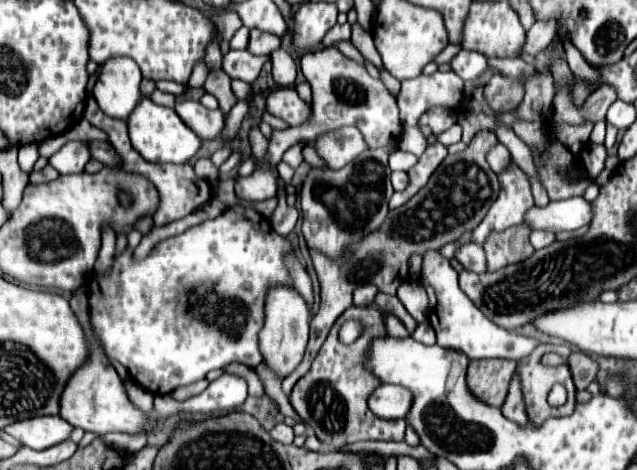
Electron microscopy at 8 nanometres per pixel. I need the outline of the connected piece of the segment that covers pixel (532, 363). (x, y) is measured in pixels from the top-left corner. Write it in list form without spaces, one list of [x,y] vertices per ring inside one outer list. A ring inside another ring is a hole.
[[[542,343],[542,345],[540,345],[530,357],[526,357],[526,359],[522,361],[522,365],[518,367],[518,373],[520,373],[522,383],[524,383],[524,399],[528,401],[528,417],[530,417],[530,421],[536,421],[536,425],[540,425],[540,421],[546,421],[548,417],[564,417],[564,415],[572,413],[572,409],[574,409],[574,405],[576,405],[576,397],[574,397],[576,389],[574,389],[574,383],[572,383],[572,375],[570,375],[568,365],[556,365],[556,367],[544,365],[544,363],[542,363],[542,357],[544,357],[546,353],[558,353],[558,355],[562,355],[562,357],[566,357],[566,355],[570,355],[570,347],[566,347],[566,345],[562,345],[562,343]],[[554,383],[562,383],[562,385],[568,389],[568,401],[566,401],[564,407],[552,407],[552,405],[546,403],[546,395],[548,395],[548,391],[550,391],[550,387],[552,387]]]

